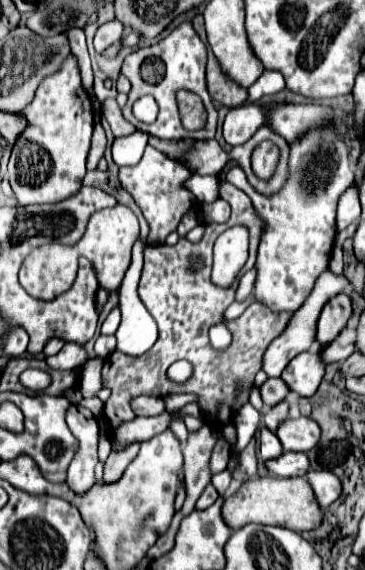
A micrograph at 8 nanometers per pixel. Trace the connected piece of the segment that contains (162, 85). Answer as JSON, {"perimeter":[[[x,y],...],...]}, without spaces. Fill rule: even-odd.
{"perimeter":[[[183,22],[181,26],[177,26],[167,38],[163,38],[161,42],[153,44],[153,46],[145,46],[139,48],[137,52],[133,52],[131,56],[125,58],[123,62],[123,76],[129,78],[131,82],[131,92],[129,92],[129,100],[123,108],[123,116],[125,120],[129,120],[131,124],[137,126],[137,130],[141,130],[141,122],[137,122],[137,118],[131,112],[133,102],[139,96],[151,94],[155,100],[161,100],[161,92],[177,92],[181,88],[195,92],[197,96],[201,96],[205,112],[207,112],[207,126],[197,130],[197,132],[187,132],[187,138],[193,140],[205,140],[205,138],[214,138],[217,128],[217,110],[213,106],[213,100],[207,92],[205,86],[205,64],[207,64],[207,48],[205,44],[199,40],[199,36],[195,34],[191,22]]]}

